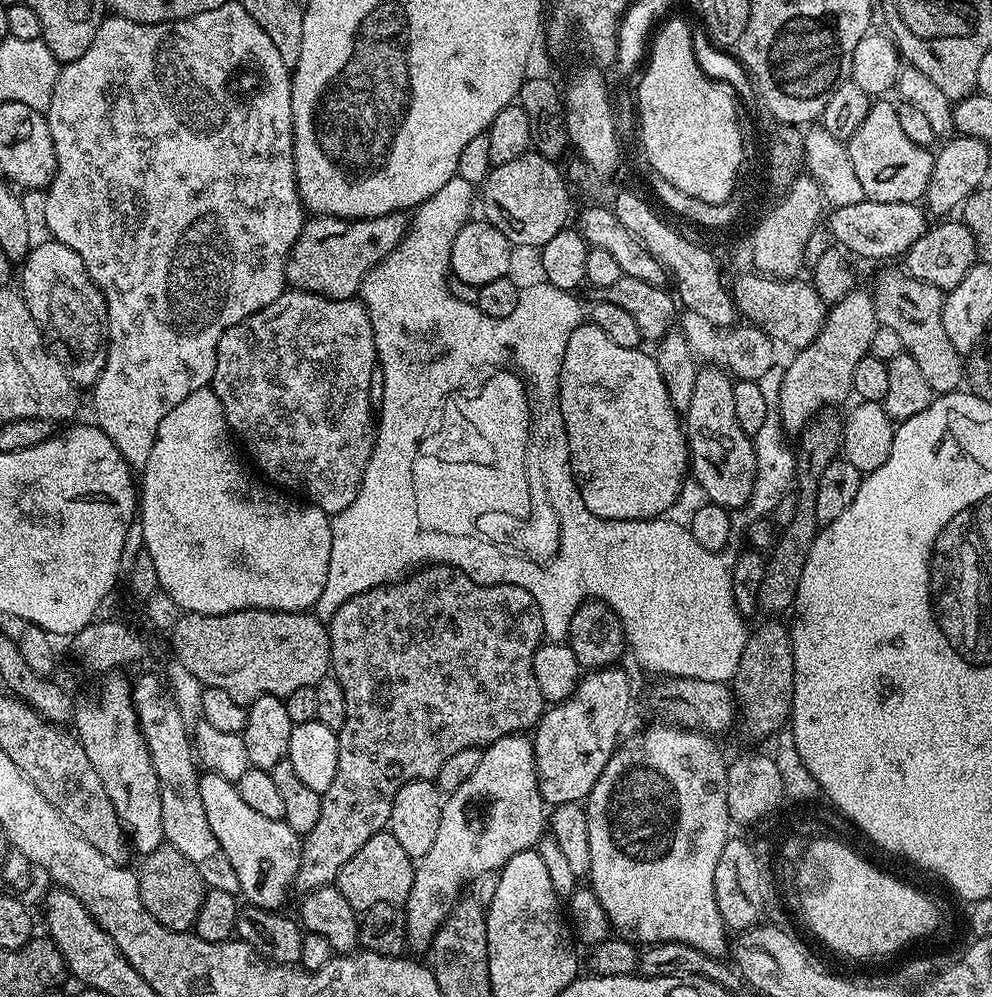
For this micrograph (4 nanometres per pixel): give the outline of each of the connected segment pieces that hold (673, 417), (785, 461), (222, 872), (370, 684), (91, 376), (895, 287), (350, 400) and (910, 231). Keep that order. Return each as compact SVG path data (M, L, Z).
M580 322L570 334L570 342L567 343L566 354L562 358L560 413L562 414L562 422L565 423L573 474L576 476L582 501L594 515L603 520L654 520L663 517L667 513L664 511L679 498L680 487L684 484L684 476L686 480L690 472L688 442L685 429L682 427L681 417L670 402L670 394L666 394L666 382L662 382L662 374L658 370L655 355L648 353L647 356L644 351L643 347L618 346L612 339L606 338L606 334L602 334L602 330L598 330L598 326L594 326L591 322Z
M777 362L772 364L769 369L762 374L757 384L762 393L762 398L766 399L766 404L770 408L767 412L766 421L758 430L758 434L753 437L755 446L755 480L754 489L751 491L751 497L741 508L731 509L729 516L731 518L731 530L727 538L727 551L737 553L743 549L745 545L745 536L750 526L760 520L771 515L771 512L778 502L786 495L789 495L796 478L796 458L795 451L789 448L786 439L786 433L781 426L780 414L777 407L780 403L781 384L785 377L786 366Z
M140 676L134 680L132 705L136 707L136 717L140 719L140 729L152 759L154 774L158 774L165 841L190 858L205 889L239 893L238 874L234 874L234 866L230 866L222 846L218 846L218 838L214 838L214 830L210 830L210 822L206 822L206 810L202 810L201 773L196 772L198 761L190 739L190 728L184 725L183 714L172 705L171 698L164 694L164 688L156 676Z
M449 564L424 566L394 584L383 584L380 588L350 598L338 606L326 627L332 659L330 672L342 686L342 695L346 698L346 722L338 733L338 774L334 774L330 790L326 790L320 797L322 810L318 814L318 822L314 822L314 830L305 832L302 836L300 865L294 885L295 891L300 894L332 884L342 866L346 866L346 862L350 862L350 858L354 858L354 854L358 854L358 850L362 850L362 846L366 846L374 834L387 829L392 803L401 786L415 780L435 781L438 770L442 770L442 762L446 762L446 758L453 754L458 754L458 750L483 749L498 742L498 738L527 733L535 729L546 711L546 701L538 686L538 678L534 678L534 654L545 639L542 614L531 594L522 590L519 584L481 584L465 572L451 568Z
M56 240L47 243L37 243L24 257L24 273L19 273L18 284L20 280L26 306L44 333L47 347L62 362L73 384L91 386L100 377L108 353L108 307L82 258Z
M899 267L888 268L876 276L876 285L870 288L876 323L890 326L902 338L904 351L918 362L926 382L930 382L933 393L952 394L959 384L966 380L966 360L961 352L954 350L946 330L942 326L942 306L945 293L938 286L930 286L921 280L915 280L907 271Z
M285 290L277 300L270 302L270 306L266 306L261 312L250 314L242 322L225 330L216 347L216 365L210 387L216 391L222 402L222 410L226 414L226 422L233 437L239 441L242 448L242 443L244 443L243 451L246 456L246 451L248 451L249 456L247 459L249 461L252 459L269 476L267 479L273 485L281 484L281 486L276 486L281 489L289 488L289 490L284 490L303 498L307 503L313 504L326 513L335 514L346 510L346 506L350 506L350 502L354 502L366 466L372 457L372 447L376 445L377 421L374 419L374 409L371 406L368 391L370 390L370 372L377 365L372 323L367 310L364 309L364 305L359 299L332 300L328 296L315 296L313 292Z
M866 198L862 202L854 202L854 206L832 208L826 216L826 228L833 241L861 261L903 257L929 227L929 217L919 203L878 202Z

